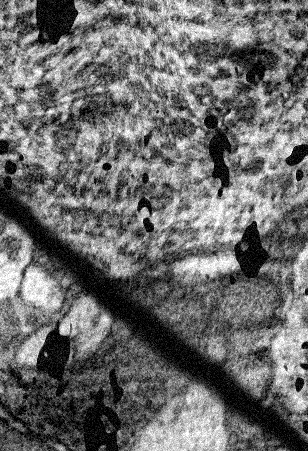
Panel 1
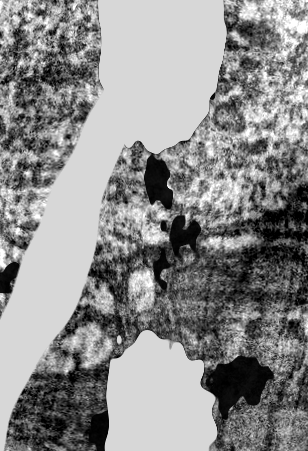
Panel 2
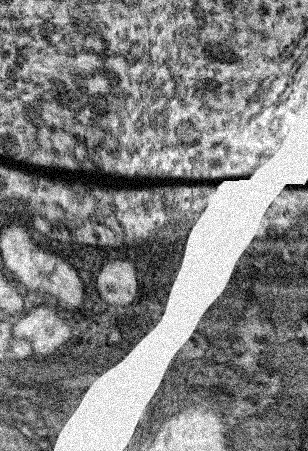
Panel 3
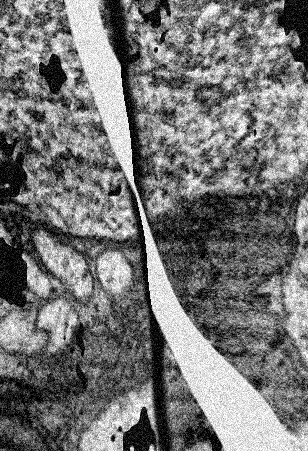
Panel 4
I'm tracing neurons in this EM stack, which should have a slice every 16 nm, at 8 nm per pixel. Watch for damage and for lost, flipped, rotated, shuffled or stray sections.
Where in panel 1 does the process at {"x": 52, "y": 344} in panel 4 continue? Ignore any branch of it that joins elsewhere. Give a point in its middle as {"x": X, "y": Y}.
{"x": 90, "y": 320}

